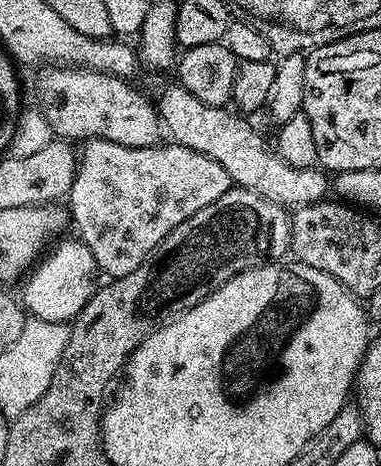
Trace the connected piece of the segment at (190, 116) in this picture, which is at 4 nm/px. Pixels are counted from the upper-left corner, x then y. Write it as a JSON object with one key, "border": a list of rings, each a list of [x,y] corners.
{"border":[[[179,85],[168,87],[161,93],[160,99],[158,98],[158,110],[167,134],[169,131],[176,138],[173,139],[175,146],[194,149],[198,153],[210,157],[210,161],[218,161],[218,165],[222,165],[222,169],[226,169],[226,173],[237,187],[244,187],[247,191],[258,193],[263,199],[269,199],[272,203],[281,204],[288,209],[302,207],[305,203],[321,202],[327,196],[324,194],[329,194],[330,179],[323,170],[316,167],[294,169],[294,165],[286,165],[286,161],[282,161],[282,157],[276,154],[270,146],[269,140],[267,143],[264,140],[267,138],[261,132],[250,129],[247,118],[235,110],[228,107],[206,105],[206,101],[198,101],[198,97],[194,97],[194,93],[190,93]]]}

